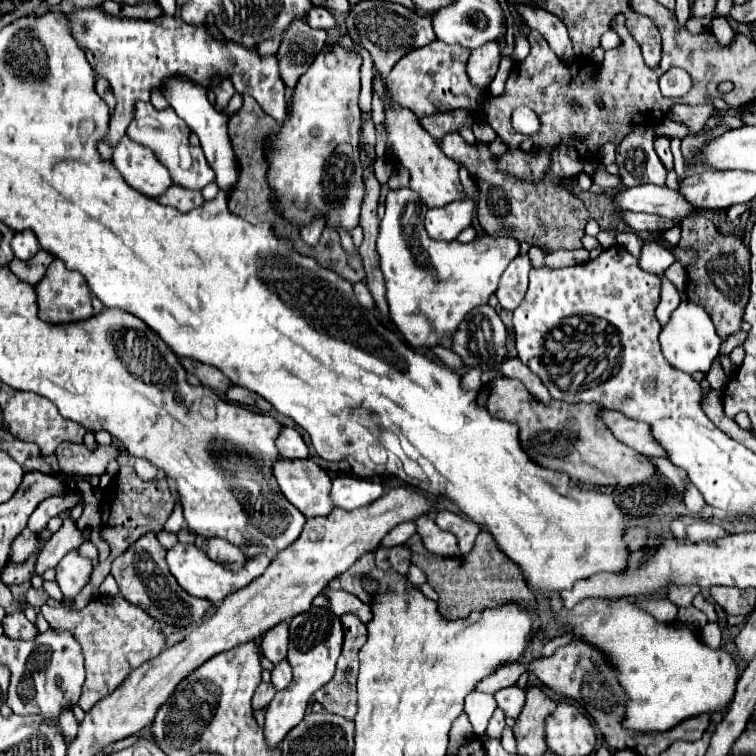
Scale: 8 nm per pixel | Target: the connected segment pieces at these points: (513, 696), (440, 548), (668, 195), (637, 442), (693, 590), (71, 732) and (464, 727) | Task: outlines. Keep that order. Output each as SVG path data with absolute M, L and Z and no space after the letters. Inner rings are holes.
M512 685L512 687L506 687L506 689L500 689L496 695L494 695L498 707L512 719L516 719L524 707L524 701L526 701L526 691L520 689L518 685Z
M420 515L414 523L416 523L416 533L422 537L422 543L430 553L444 555L444 557L460 555L456 537L452 533L440 529L428 515Z
M656 185L620 189L620 193L614 197L614 205L622 211L656 213L668 219L684 219L696 211L696 207L692 207L678 191Z
M608 409L602 411L602 421L616 435L616 439L622 441L624 445L628 445L648 457L666 457L666 451L660 447L660 443L656 443L654 435L646 423L628 419L626 415L622 415L618 411L608 411Z
M670 587L668 599L678 607L692 605L692 599L700 593L700 587Z
M62 711L62 715L60 715L60 731L62 731L62 737L66 739L66 743L70 743L76 737L78 723L76 723L72 711Z
M462 713L450 729L450 747L448 747L448 751L454 751L456 747L460 747L460 743L466 743L470 739L468 735L472 735L472 725L470 725L466 713Z

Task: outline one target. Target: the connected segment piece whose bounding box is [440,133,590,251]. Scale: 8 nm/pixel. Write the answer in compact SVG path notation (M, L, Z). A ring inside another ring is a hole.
M448 133L442 137L440 149L452 157L454 161L460 161L468 167L470 175L474 177L478 189L480 189L480 205L478 205L478 221L482 229L492 235L512 235L514 239L526 241L536 247L548 247L550 251L556 249L580 249L582 237L584 237L584 225L590 219L584 203L570 195L560 183L554 183L562 177L566 177L566 171L580 171L582 159L578 157L578 151L574 147L556 147L552 153L552 165L548 167L544 179L540 183L524 183L522 179L510 177L496 167L496 157L488 151L486 143L474 143L468 145L458 133Z

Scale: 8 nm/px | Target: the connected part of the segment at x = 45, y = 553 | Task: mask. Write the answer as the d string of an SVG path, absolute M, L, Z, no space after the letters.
M64 519L64 525L50 535L46 545L42 547L40 555L36 557L34 563L34 573L32 575L42 575L46 569L56 567L58 561L72 549L80 547L84 541L84 535L72 519Z

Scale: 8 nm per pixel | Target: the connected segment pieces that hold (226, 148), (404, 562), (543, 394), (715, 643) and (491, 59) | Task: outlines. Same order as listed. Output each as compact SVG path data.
M172 77L164 87L164 97L168 99L176 115L184 119L186 125L198 135L200 147L208 159L208 165L216 173L216 183L228 195L228 191L232 191L232 183L236 183L236 155L232 155L232 143L228 139L228 117L224 113L218 113L210 105L206 91L202 87L196 87L196 83L188 83L188 79Z
M404 545L394 549L378 549L374 557L376 557L376 567L382 571L398 571L398 575L408 573L410 551Z
M506 359L496 371L498 371L500 375L520 379L536 399L540 399L540 401L550 401L550 393L548 393L548 389L544 387L544 383L540 383L540 379L538 379L520 359Z
M708 622L701 630L704 643L712 649L721 647L722 633L717 622Z
M488 41L482 47L474 49L468 57L468 77L474 87L488 89L494 79L500 60L500 45L496 41Z

